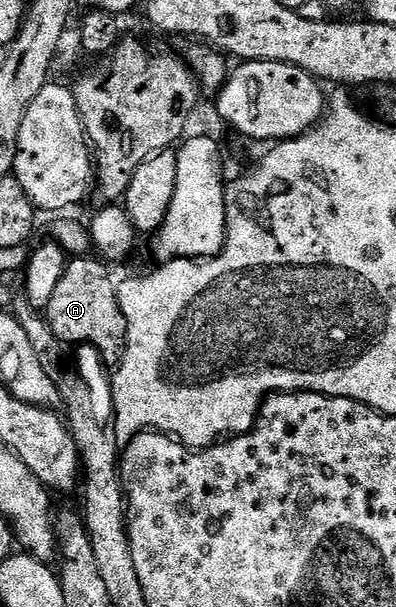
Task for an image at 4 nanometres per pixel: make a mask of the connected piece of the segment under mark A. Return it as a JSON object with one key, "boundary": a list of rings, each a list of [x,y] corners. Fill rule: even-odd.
{"boundary":[[[75,256],[68,261],[61,284],[57,284],[53,300],[49,300],[45,317],[63,342],[93,346],[108,363],[118,364],[123,358],[123,349],[127,347],[127,325],[119,307],[117,282],[102,266],[104,263],[93,257]]]}

